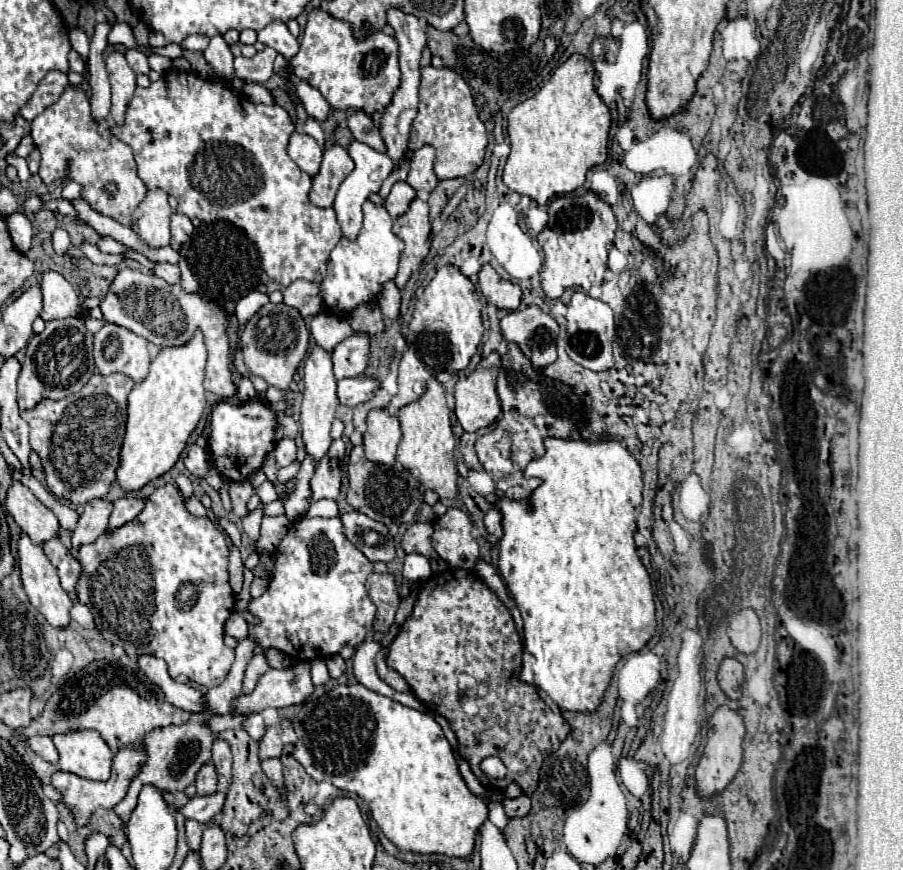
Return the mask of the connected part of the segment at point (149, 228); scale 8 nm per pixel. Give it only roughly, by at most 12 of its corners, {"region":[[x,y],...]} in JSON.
{"region":[[148,191],[134,233],[150,247],[170,243],[168,193]]}

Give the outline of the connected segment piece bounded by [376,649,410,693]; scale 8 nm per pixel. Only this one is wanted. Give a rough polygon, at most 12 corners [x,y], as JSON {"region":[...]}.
{"region":[[386,651],[376,655],[376,671],[394,691],[410,691],[394,669],[386,665]]}

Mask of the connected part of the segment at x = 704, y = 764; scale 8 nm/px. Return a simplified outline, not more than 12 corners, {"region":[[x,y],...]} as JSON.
{"region":[[718,707],[696,767],[700,799],[718,795],[742,765],[742,717]]}

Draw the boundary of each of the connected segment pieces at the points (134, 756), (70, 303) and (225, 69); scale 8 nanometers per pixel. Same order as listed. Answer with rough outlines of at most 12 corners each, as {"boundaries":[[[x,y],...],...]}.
{"boundaries":[[[142,745],[118,749],[108,781],[58,771],[52,785],[78,825],[126,797],[146,763]],[[60,273],[42,277],[44,321],[78,317],[96,333],[78,291]],[[214,35],[204,59],[218,77],[236,79],[234,57],[222,35]]]}

